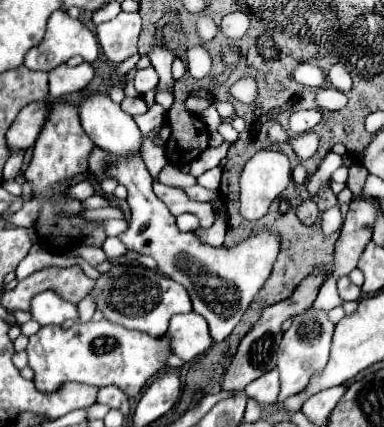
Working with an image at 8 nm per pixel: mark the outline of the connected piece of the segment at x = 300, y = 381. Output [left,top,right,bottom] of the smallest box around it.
[277,308,333,402]

